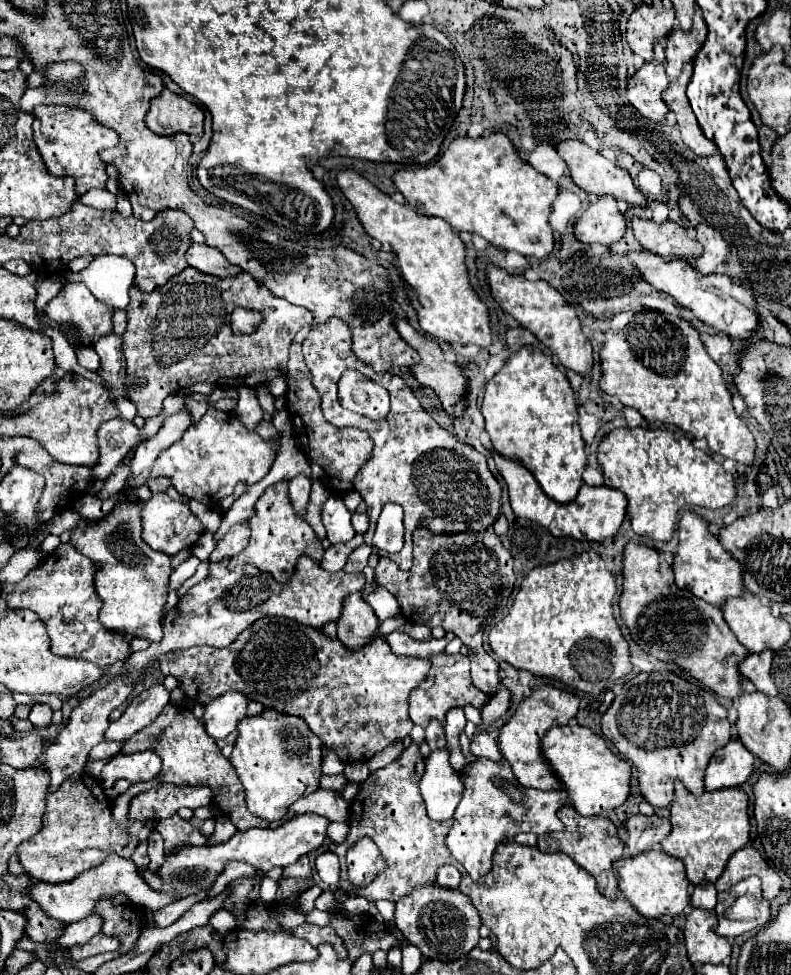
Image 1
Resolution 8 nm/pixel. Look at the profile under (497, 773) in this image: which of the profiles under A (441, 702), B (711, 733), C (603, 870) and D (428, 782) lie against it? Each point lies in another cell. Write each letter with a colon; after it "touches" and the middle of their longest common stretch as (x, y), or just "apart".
A: apart
B: apart
C: touches (559, 819)
D: touches (462, 793)

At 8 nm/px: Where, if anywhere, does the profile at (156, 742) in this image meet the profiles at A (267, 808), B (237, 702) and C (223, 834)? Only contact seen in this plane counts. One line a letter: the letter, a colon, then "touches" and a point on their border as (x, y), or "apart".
A: touches (244, 794)
B: touches (206, 731)
C: touches (230, 821)

